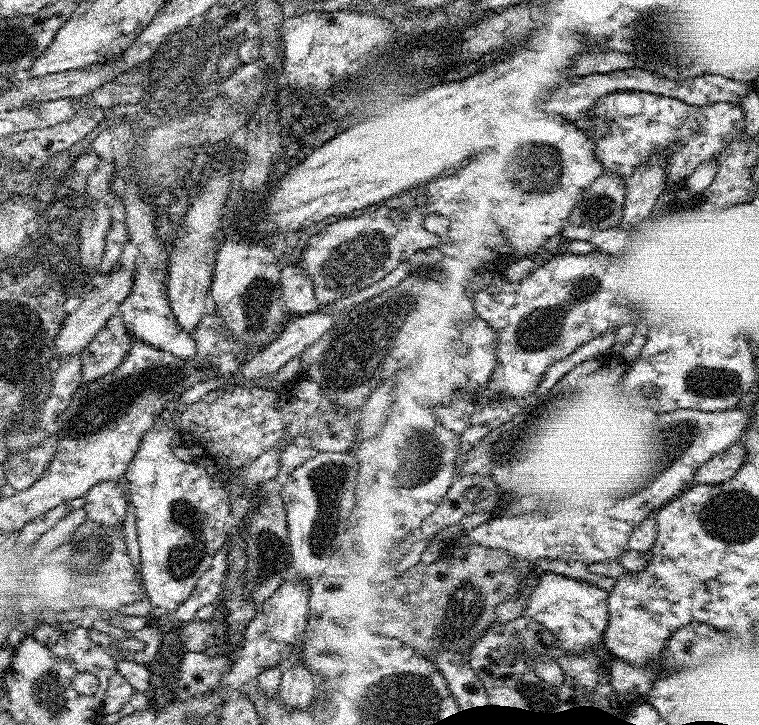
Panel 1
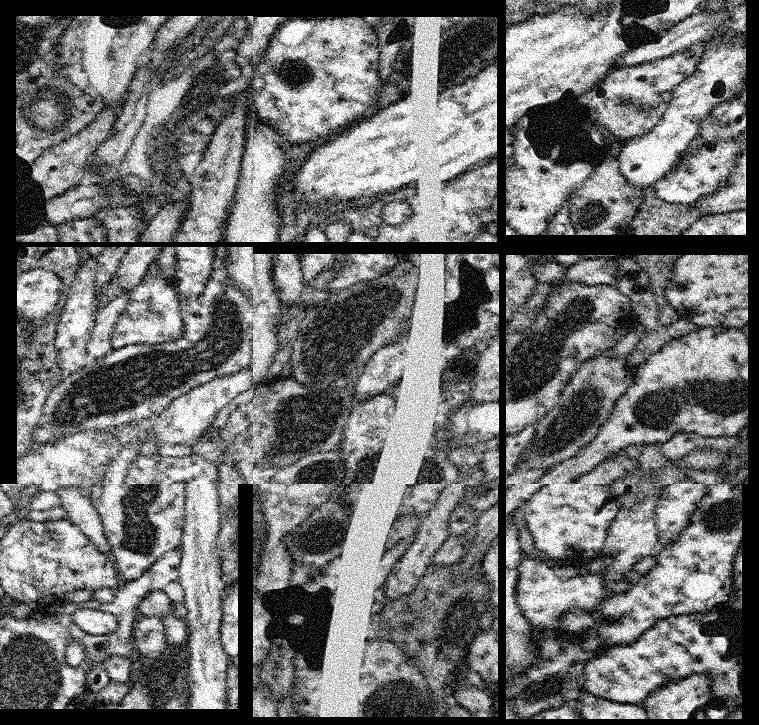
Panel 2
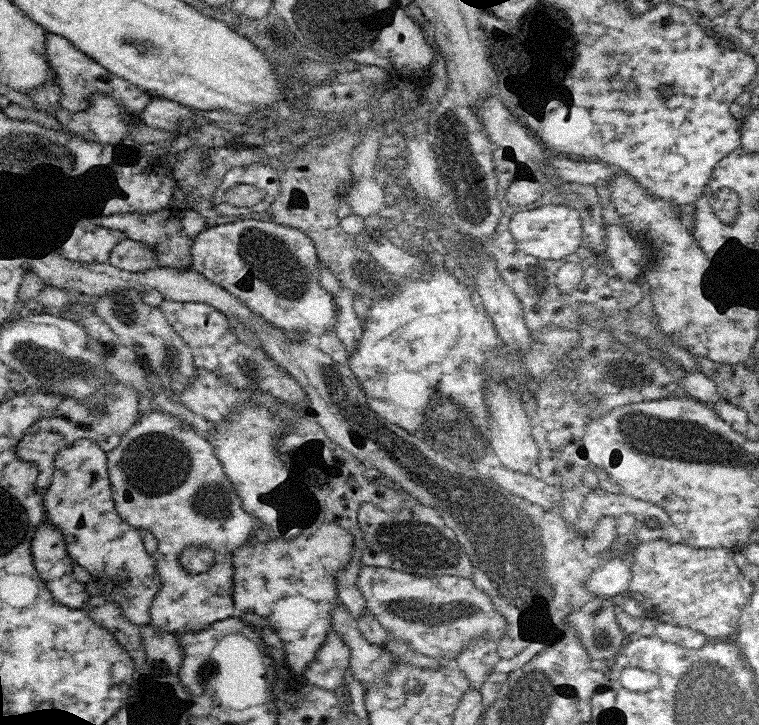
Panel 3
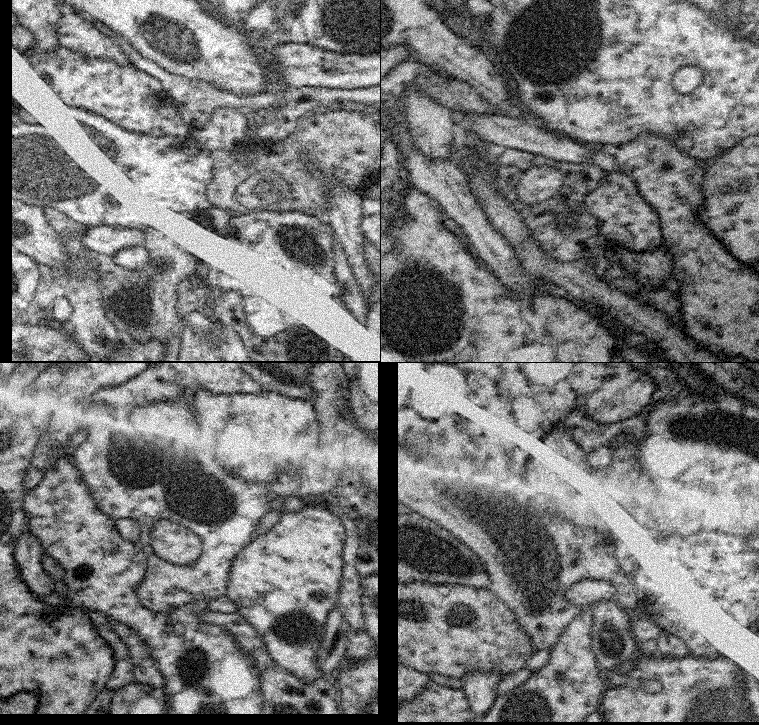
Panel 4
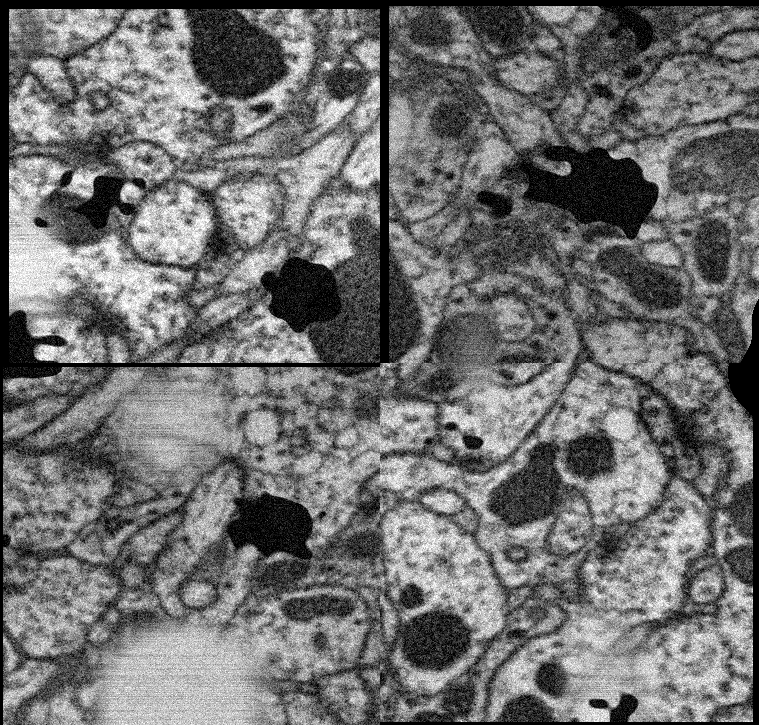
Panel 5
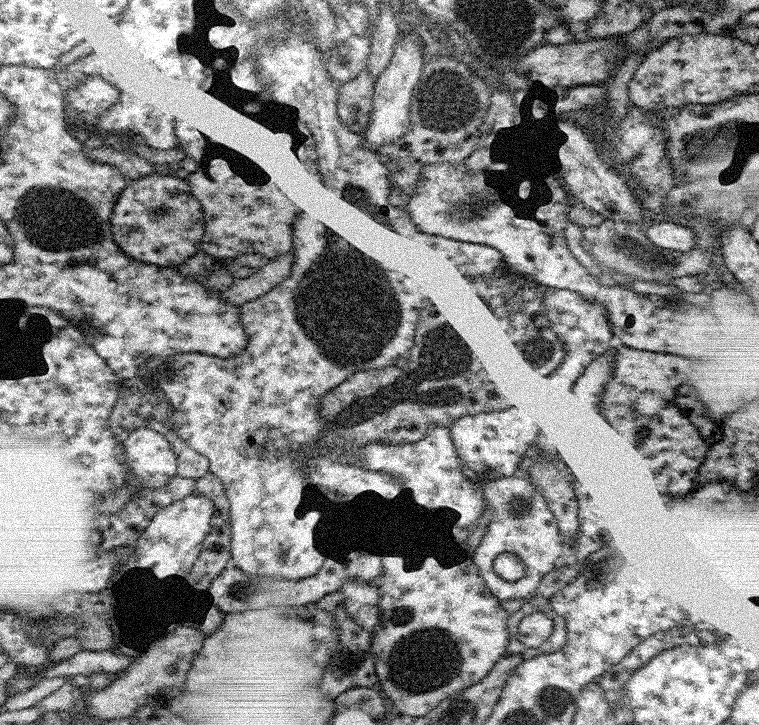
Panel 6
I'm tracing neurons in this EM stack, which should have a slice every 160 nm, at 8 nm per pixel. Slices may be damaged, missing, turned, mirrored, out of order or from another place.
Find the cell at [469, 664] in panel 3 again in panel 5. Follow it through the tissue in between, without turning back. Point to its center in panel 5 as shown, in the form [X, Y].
[275, 715]

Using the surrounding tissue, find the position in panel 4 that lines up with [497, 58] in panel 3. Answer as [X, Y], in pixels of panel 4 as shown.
[516, 47]

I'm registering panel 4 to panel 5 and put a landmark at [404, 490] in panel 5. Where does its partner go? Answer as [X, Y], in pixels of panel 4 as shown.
[329, 489]

